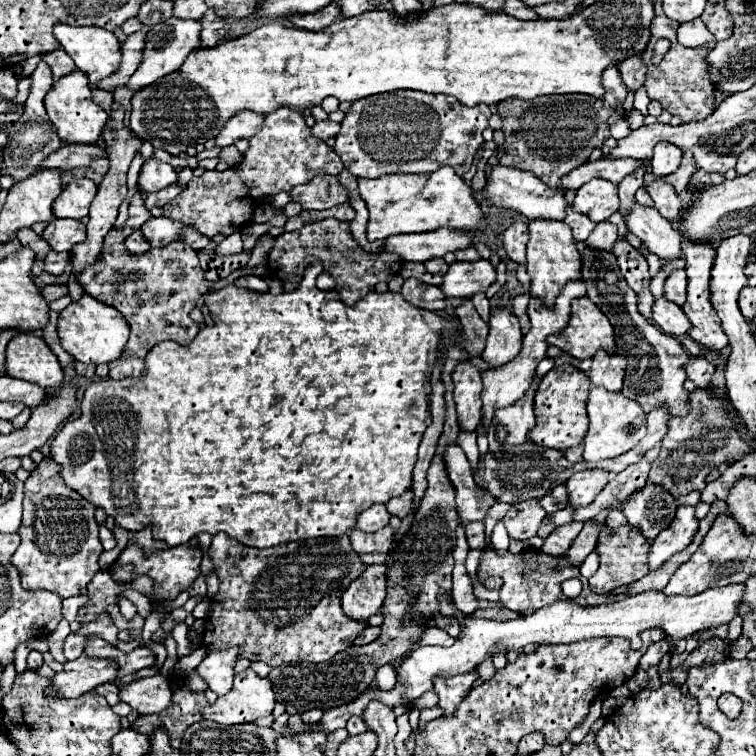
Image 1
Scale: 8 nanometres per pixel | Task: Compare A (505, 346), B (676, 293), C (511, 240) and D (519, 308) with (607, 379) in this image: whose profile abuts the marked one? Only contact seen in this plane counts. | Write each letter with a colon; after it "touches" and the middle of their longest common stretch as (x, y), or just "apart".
A: apart
B: apart
C: apart
D: apart

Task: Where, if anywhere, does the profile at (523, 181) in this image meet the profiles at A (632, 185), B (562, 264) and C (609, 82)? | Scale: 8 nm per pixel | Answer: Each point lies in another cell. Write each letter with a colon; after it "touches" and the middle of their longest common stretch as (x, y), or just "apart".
A: apart
B: touches (545, 219)
C: touches (524, 170)

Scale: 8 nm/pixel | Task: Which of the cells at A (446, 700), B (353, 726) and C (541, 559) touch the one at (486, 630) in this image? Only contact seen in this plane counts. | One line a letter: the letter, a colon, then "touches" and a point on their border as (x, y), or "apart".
A: touches (450, 676)
B: touches (350, 717)
C: touches (544, 606)

